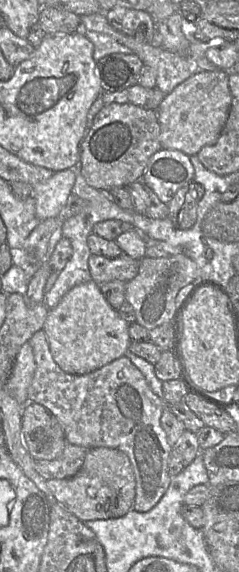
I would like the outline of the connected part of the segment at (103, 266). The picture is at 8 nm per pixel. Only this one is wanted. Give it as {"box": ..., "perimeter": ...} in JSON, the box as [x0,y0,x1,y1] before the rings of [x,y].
{"box":[88,253,140,285],"perimeter":[[[124,253],[117,258],[91,254],[88,263],[92,280],[98,285],[115,280],[128,282],[138,274],[140,264]]]}

